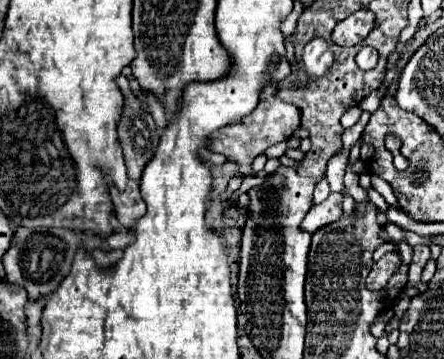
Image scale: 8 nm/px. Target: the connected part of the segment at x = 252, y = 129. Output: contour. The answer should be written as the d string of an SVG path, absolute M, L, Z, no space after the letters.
M268 83L262 91L260 91L260 101L258 101L258 107L246 115L242 119L242 123L230 123L222 129L218 129L210 141L208 141L208 149L214 151L214 153L222 153L226 155L228 161L232 163L238 163L238 173L240 175L256 175L252 171L252 161L256 155L264 153L268 147L276 145L276 143L282 143L286 141L298 127L300 127L300 111L298 107L290 105L290 103L284 103L278 95L278 83Z

